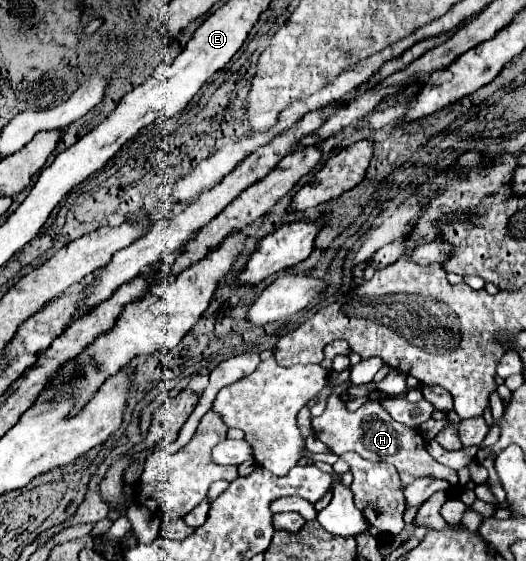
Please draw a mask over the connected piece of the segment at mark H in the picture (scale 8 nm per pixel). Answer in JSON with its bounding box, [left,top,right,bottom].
[310,395,458,485]

